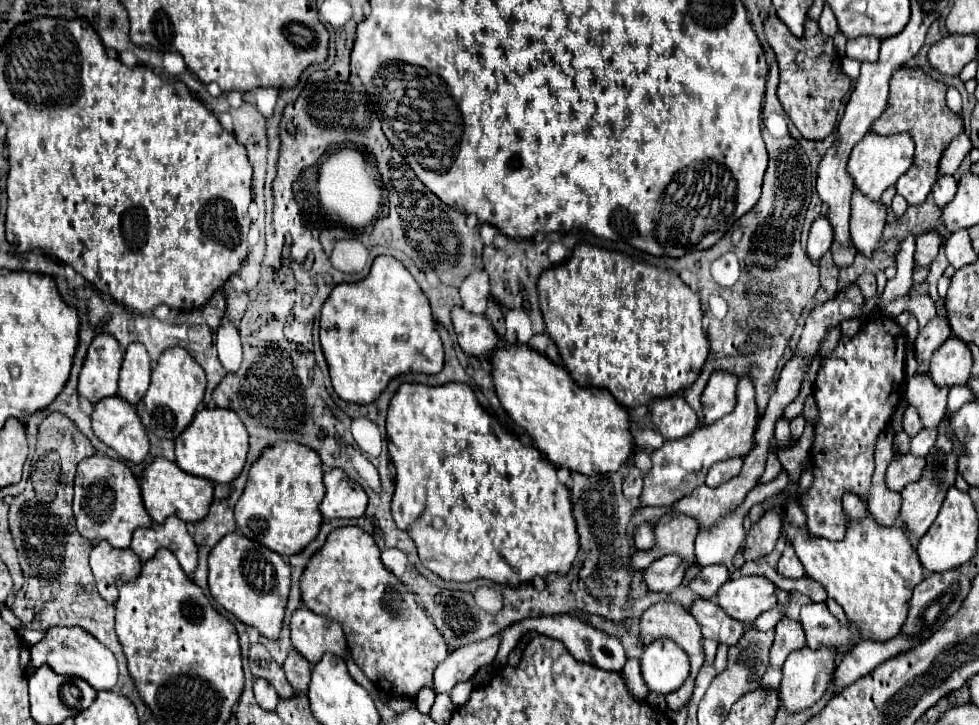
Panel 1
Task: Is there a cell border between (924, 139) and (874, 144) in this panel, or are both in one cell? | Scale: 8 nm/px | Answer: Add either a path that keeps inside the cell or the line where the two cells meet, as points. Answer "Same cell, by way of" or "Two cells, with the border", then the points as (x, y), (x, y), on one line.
Two cells, with the border (872, 129), (883, 136), (910, 132), (913, 137), (915, 143), (913, 164), (911, 164), (907, 173), (897, 180), (895, 185)

